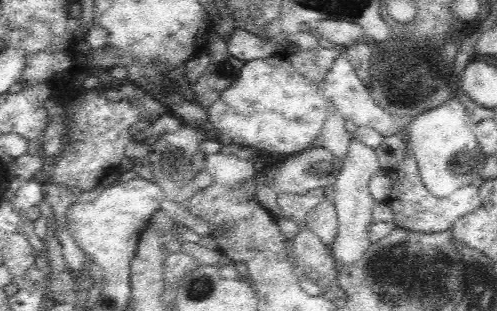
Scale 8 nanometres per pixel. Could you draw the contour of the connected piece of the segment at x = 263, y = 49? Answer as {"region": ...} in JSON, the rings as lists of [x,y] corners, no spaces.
{"region":[[[236,28],[225,39],[225,42],[231,56],[245,62],[255,60],[255,58],[285,55],[286,53],[286,48],[280,42],[269,41],[269,39],[257,36],[243,28]]]}

